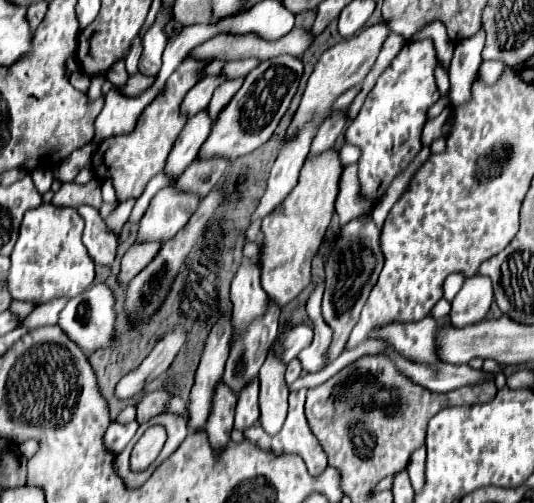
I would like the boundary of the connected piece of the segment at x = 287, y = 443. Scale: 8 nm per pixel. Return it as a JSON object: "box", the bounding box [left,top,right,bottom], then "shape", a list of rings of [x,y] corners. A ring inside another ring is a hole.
{"box":[245,389,327,475],"shape":[[[299,389],[299,391],[291,391],[291,395],[289,395],[289,413],[287,413],[287,421],[285,421],[285,425],[283,425],[283,429],[275,435],[275,437],[269,437],[263,429],[261,429],[261,425],[257,423],[257,425],[253,425],[253,429],[247,429],[245,431],[245,439],[249,439],[251,443],[255,443],[257,447],[261,447],[261,449],[267,449],[267,451],[271,451],[271,453],[297,453],[297,455],[301,455],[303,457],[303,461],[305,461],[305,465],[307,465],[307,471],[309,471],[309,475],[321,475],[323,473],[323,469],[327,467],[327,453],[323,451],[323,447],[321,447],[321,443],[317,441],[317,437],[311,433],[311,427],[309,427],[309,423],[307,423],[307,419],[305,419],[305,395],[307,395],[307,389]]]}

